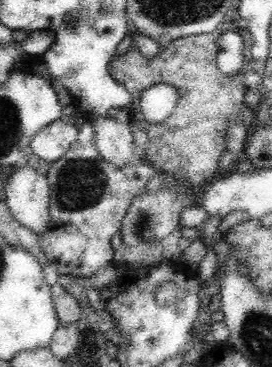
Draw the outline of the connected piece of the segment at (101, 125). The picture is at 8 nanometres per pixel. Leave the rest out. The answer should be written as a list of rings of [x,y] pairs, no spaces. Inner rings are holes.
[[[92,115],[96,150],[100,156],[118,169],[135,160],[135,142],[129,124],[121,124],[108,116]]]

